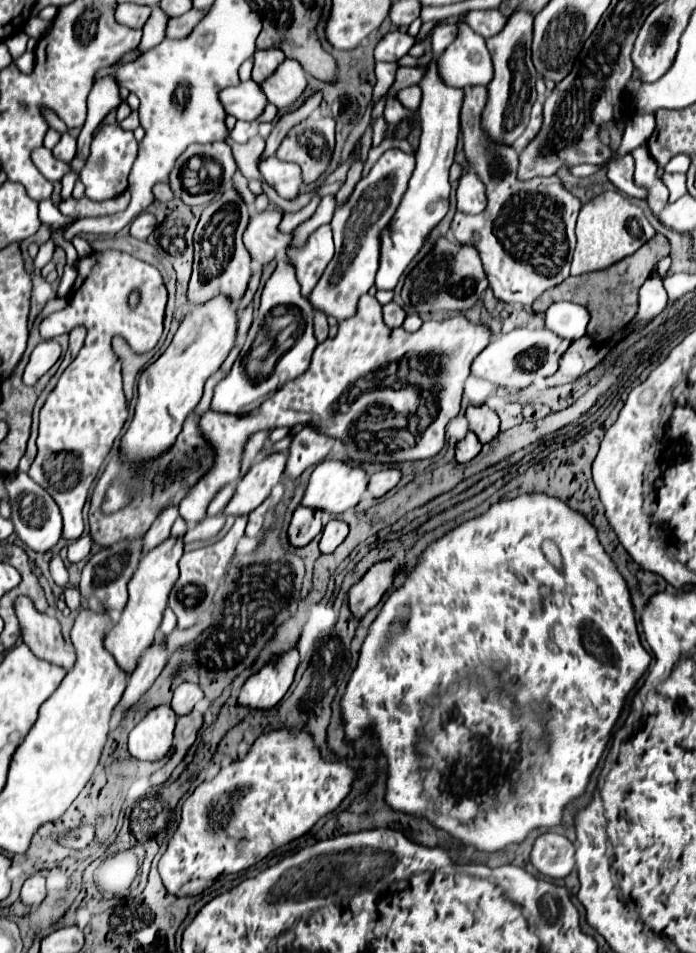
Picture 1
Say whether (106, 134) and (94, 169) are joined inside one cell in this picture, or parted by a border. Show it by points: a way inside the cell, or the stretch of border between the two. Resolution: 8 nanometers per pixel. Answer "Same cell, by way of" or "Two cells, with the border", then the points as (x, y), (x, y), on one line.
Same cell, by way of (98, 152)

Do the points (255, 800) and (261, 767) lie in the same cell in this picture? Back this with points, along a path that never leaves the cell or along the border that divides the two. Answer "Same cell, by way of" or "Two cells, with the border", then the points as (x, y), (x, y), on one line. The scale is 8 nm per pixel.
Same cell, by way of (259, 784)

